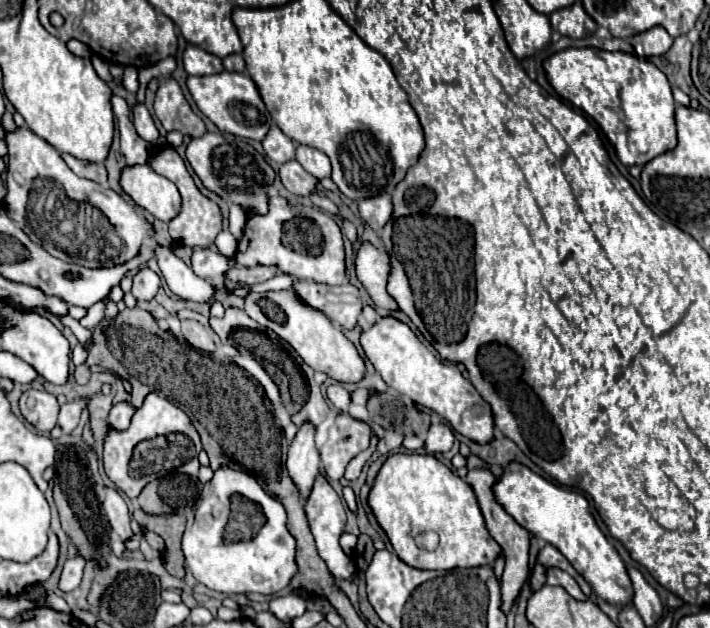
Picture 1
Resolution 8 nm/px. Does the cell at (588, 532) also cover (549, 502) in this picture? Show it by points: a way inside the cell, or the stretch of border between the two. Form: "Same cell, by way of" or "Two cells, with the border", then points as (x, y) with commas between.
Same cell, by way of (573, 535)

